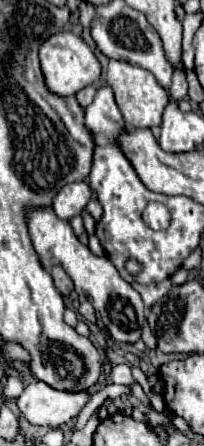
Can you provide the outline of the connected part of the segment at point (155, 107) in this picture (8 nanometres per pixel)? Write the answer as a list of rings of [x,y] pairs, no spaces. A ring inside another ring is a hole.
[[[111,59],[107,67],[107,85],[111,87],[115,95],[115,103],[127,125],[133,125],[135,129],[151,129],[161,125],[161,115],[165,105],[169,103],[169,95],[149,71],[131,63]]]

